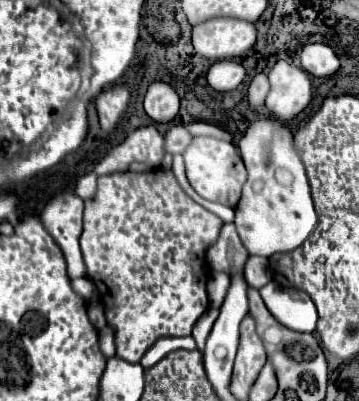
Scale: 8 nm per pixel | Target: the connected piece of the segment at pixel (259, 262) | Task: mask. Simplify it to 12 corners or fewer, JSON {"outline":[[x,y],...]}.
{"outline":[[250,255],[244,279],[252,289],[272,279],[268,259]]}

